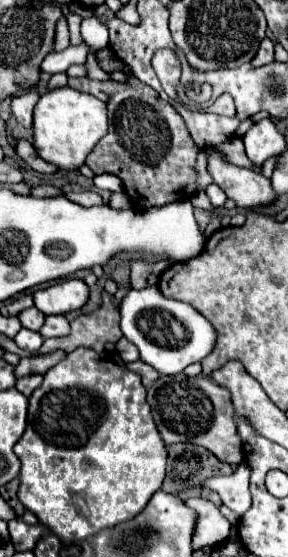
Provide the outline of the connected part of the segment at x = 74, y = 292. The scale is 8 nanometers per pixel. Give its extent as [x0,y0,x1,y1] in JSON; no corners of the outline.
[34,280,88,314]

